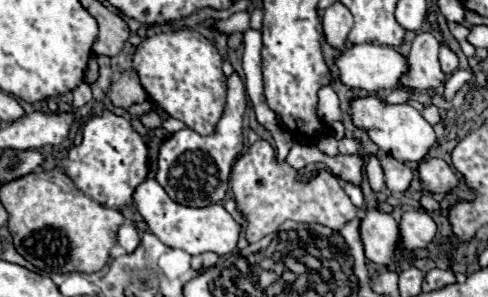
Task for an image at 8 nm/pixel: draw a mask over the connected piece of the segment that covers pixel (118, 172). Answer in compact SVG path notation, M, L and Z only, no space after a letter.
M104 110L102 116L92 118L86 126L84 126L84 138L80 146L74 146L68 152L66 158L66 174L72 178L72 182L92 200L100 202L102 206L108 208L122 208L122 206L130 206L134 204L134 190L146 180L148 176L148 148L142 142L142 138L138 136L138 132L130 126L130 122L124 116L114 114L112 110Z

